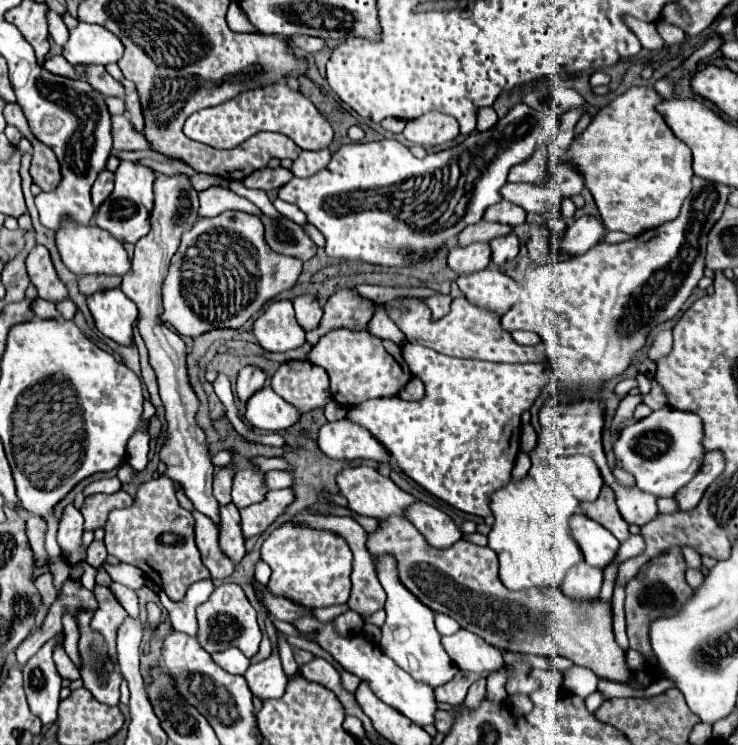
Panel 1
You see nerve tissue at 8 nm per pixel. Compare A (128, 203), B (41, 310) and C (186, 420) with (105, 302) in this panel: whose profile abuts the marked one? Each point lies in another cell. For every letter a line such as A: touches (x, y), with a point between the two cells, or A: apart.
A: apart
B: apart
C: touches (130, 299)

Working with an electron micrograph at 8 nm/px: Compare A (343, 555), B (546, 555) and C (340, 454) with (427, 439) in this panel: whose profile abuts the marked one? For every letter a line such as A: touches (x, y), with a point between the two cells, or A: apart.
A: apart
B: touches (495, 492)
C: touches (372, 436)

